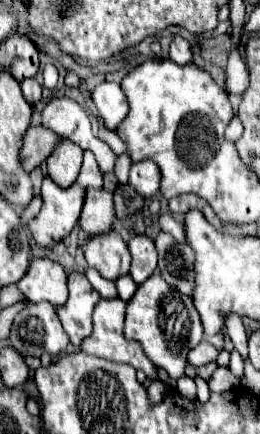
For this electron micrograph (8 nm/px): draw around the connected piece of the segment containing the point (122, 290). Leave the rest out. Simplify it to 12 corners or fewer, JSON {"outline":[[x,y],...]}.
{"outline":[[129,275],[115,281],[119,297],[129,301],[137,283]]}

